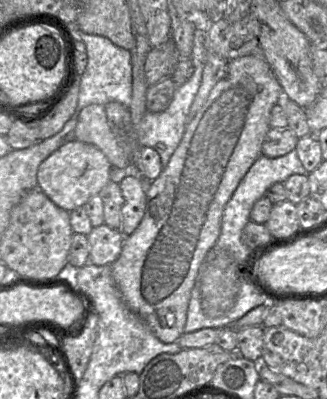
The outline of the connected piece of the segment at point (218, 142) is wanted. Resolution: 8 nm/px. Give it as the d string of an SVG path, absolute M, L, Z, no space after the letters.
M259 52L228 61L225 76L212 88L208 98L196 115L188 122L183 137L172 154L166 167L153 181L146 184L146 209L143 219L136 230L124 237L123 247L119 258L111 265L112 276L127 306L143 320L155 336L163 343L174 343L184 333L187 319L187 310L199 268L209 250L217 242L220 232L223 211L238 187L240 181L246 175L252 164L261 155L261 149L266 134L270 130L269 121L271 111L282 97L282 89L271 67Z

